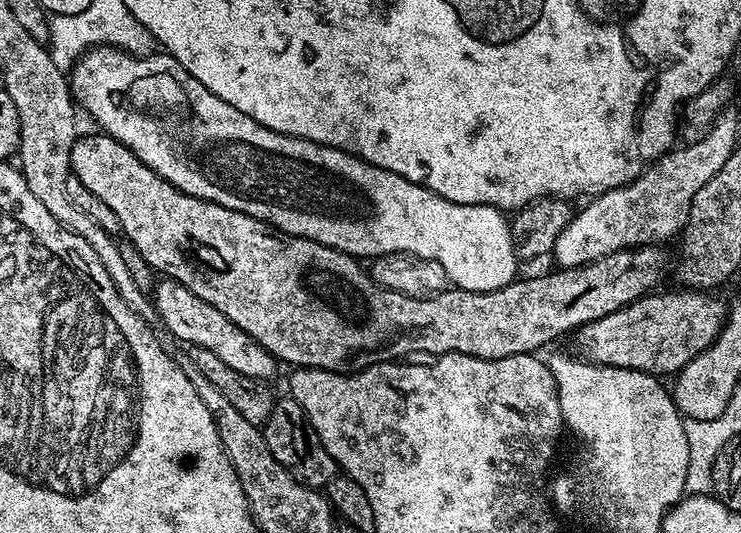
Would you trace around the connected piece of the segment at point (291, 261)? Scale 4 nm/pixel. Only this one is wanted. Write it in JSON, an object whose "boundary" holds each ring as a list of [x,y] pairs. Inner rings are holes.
{"boundary":[[[107,134],[95,135],[81,135],[74,142],[74,146],[70,150],[71,175],[76,176],[78,182],[82,182],[82,186],[86,186],[86,190],[98,194],[98,198],[102,198],[102,202],[106,202],[106,206],[110,206],[110,210],[114,210],[114,214],[118,214],[120,232],[123,235],[128,235],[127,243],[136,248],[138,254],[142,254],[144,261],[152,267],[153,273],[169,280],[177,280],[182,286],[186,286],[186,290],[198,294],[198,298],[202,298],[202,302],[210,302],[210,306],[214,306],[214,310],[226,314],[226,318],[230,318],[230,322],[234,322],[234,326],[246,330],[246,334],[250,334],[250,338],[258,341],[271,356],[276,357],[277,361],[284,363],[285,360],[286,363],[292,364],[291,366],[296,368],[325,368],[328,372],[339,372],[345,367],[343,364],[351,356],[360,356],[363,352],[376,352],[379,348],[393,348],[396,352],[436,352],[432,354],[461,352],[467,356],[477,356],[483,360],[497,360],[507,356],[532,354],[540,350],[536,348],[546,347],[551,340],[556,340],[559,336],[566,335],[567,332],[568,335],[575,333],[577,328],[586,326],[586,322],[606,318],[606,314],[614,314],[618,309],[625,308],[628,304],[640,299],[641,296],[649,295],[659,285],[656,283],[663,278],[664,271],[667,268],[669,271],[670,268],[670,260],[668,264],[668,256],[663,252],[663,247],[655,244],[645,244],[643,248],[627,248],[577,268],[557,267],[556,272],[548,272],[545,276],[532,276],[529,280],[517,278],[511,284],[506,285],[505,288],[490,290],[489,292],[464,292],[461,288],[453,287],[451,290],[444,290],[427,298],[403,296],[397,292],[391,292],[388,288],[379,288],[372,280],[369,269],[365,265],[363,268],[360,265],[363,263],[357,257],[349,256],[346,252],[339,252],[338,249],[325,244],[314,242],[310,238],[302,238],[289,232],[280,232],[265,220],[247,216],[238,210],[230,210],[221,204],[215,204],[202,198],[194,198],[182,190],[178,190],[170,182],[166,182],[166,178],[162,178],[154,170],[150,170],[150,166],[146,166],[146,162],[142,162],[130,149],[122,146],[122,142],[118,142],[114,137]]]}

